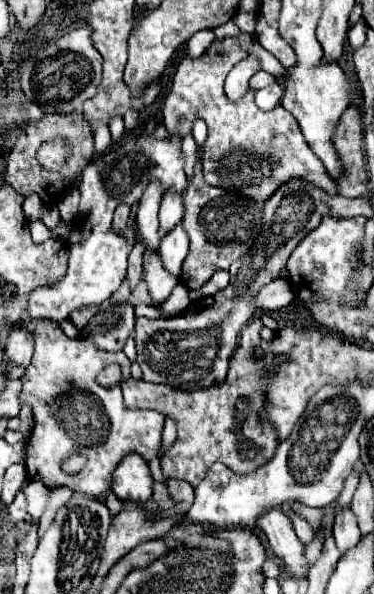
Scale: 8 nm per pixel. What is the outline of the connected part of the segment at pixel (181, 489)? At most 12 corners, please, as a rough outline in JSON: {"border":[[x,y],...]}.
{"border":[[168,480],[168,494],[178,512],[178,524],[194,502],[194,488],[182,480]]}

